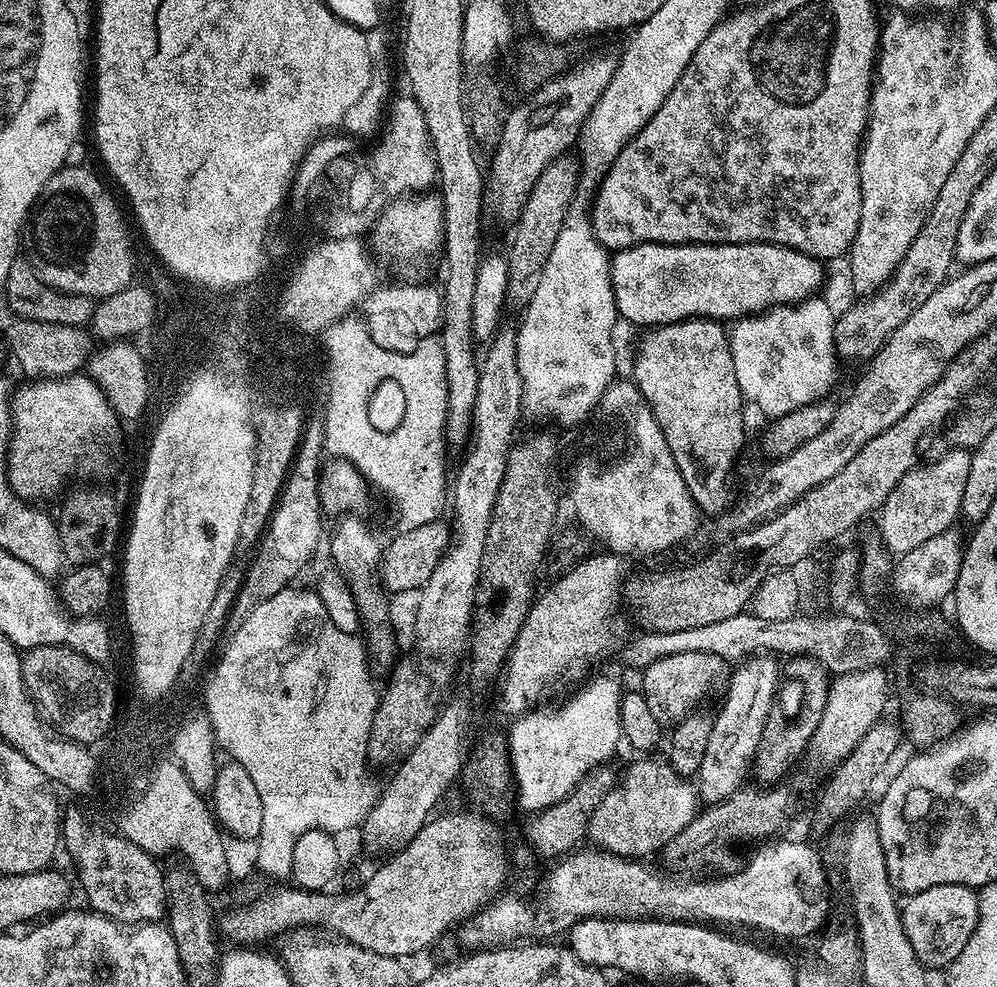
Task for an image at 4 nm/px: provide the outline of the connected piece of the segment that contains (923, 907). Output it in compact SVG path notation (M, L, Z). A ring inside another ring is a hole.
M947 884L946 886L930 886L930 890L913 892L902 904L902 919L904 922L906 938L910 940L910 945L914 948L914 954L922 965L929 969L947 969L948 965L962 954L966 942L976 932L976 927L980 922L980 898L975 888L967 888L964 884Z

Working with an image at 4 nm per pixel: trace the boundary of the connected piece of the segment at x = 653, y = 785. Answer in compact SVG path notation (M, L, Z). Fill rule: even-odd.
M640 758L629 770L622 786L608 792L588 824L588 836L593 845L616 856L644 858L647 852L658 853L680 831L690 825L702 808L702 797L691 779L677 774L671 764Z

